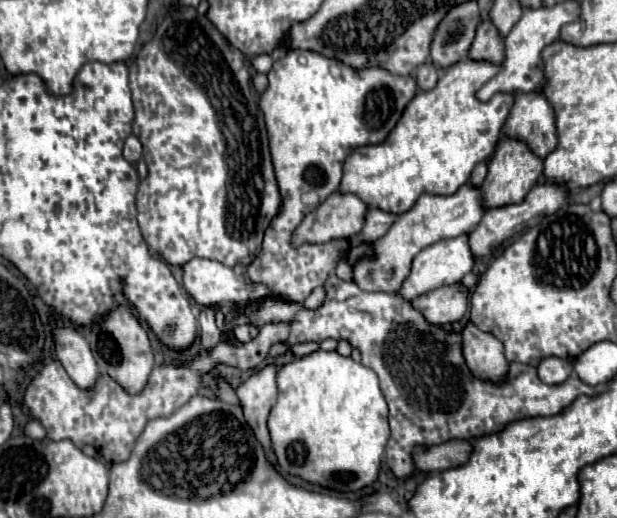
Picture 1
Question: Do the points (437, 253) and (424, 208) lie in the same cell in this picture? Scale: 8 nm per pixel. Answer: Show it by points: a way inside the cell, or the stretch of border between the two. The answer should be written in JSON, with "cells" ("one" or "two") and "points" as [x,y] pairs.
{"cells":"two","points":[[397,294],[402,282],[408,277],[412,260],[418,252],[440,240],[457,238],[462,234],[468,234]]}

